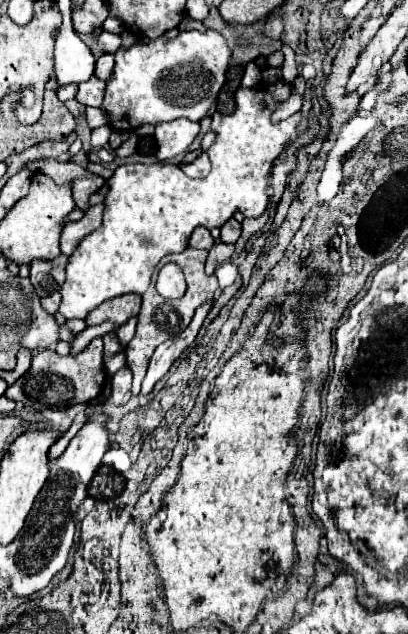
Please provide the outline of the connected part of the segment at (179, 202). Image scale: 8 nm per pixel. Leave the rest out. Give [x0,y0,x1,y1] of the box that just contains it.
[60,89,300,319]

